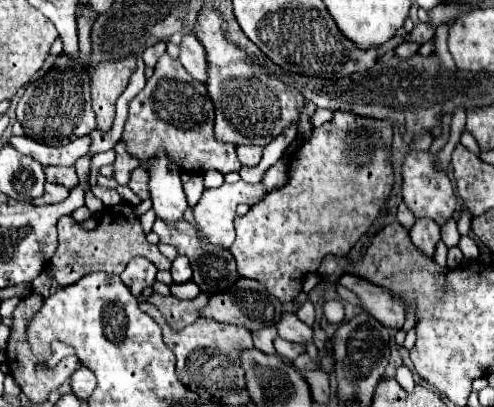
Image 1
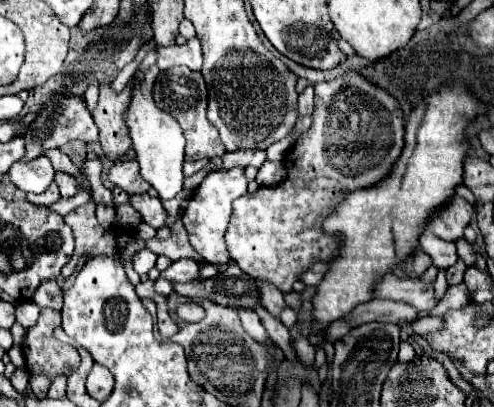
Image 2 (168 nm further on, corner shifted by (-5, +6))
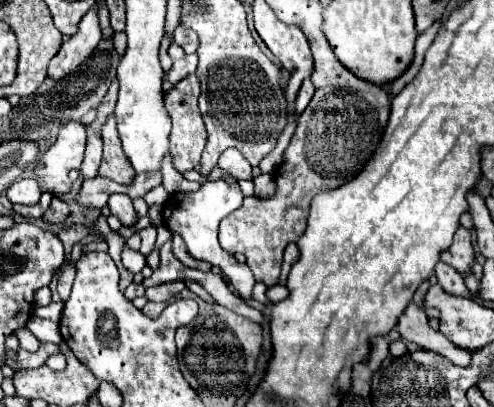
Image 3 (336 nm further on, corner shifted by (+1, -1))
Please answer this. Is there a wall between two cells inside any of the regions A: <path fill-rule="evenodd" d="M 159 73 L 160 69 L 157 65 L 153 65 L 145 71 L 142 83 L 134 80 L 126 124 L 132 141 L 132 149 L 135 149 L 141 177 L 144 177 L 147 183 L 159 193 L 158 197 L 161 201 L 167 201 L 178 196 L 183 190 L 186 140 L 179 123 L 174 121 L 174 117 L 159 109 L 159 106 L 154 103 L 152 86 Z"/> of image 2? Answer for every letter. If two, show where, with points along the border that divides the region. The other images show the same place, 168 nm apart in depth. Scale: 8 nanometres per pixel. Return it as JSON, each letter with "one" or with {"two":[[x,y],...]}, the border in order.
{"A":"one"}

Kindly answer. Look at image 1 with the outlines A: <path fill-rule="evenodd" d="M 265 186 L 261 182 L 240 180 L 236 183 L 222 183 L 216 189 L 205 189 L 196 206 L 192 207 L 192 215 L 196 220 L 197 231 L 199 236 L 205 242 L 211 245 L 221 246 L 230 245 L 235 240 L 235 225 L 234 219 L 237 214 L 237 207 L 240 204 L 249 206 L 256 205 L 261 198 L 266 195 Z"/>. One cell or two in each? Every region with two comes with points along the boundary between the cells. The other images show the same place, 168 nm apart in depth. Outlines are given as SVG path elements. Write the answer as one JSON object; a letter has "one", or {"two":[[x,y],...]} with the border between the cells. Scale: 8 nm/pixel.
{"A":"one"}

